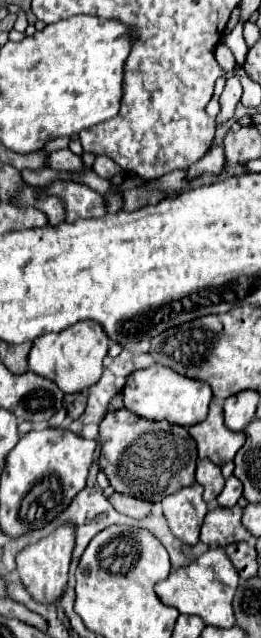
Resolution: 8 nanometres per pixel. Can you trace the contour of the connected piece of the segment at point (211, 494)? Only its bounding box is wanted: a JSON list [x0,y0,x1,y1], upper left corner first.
[195,459,225,505]

